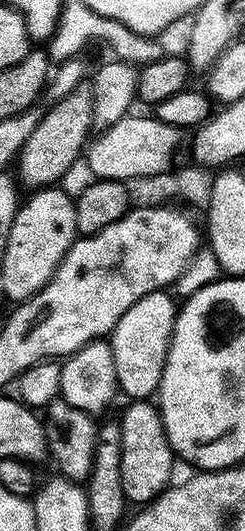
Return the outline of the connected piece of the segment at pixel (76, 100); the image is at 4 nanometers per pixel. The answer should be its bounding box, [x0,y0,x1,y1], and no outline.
[17,82,93,189]

